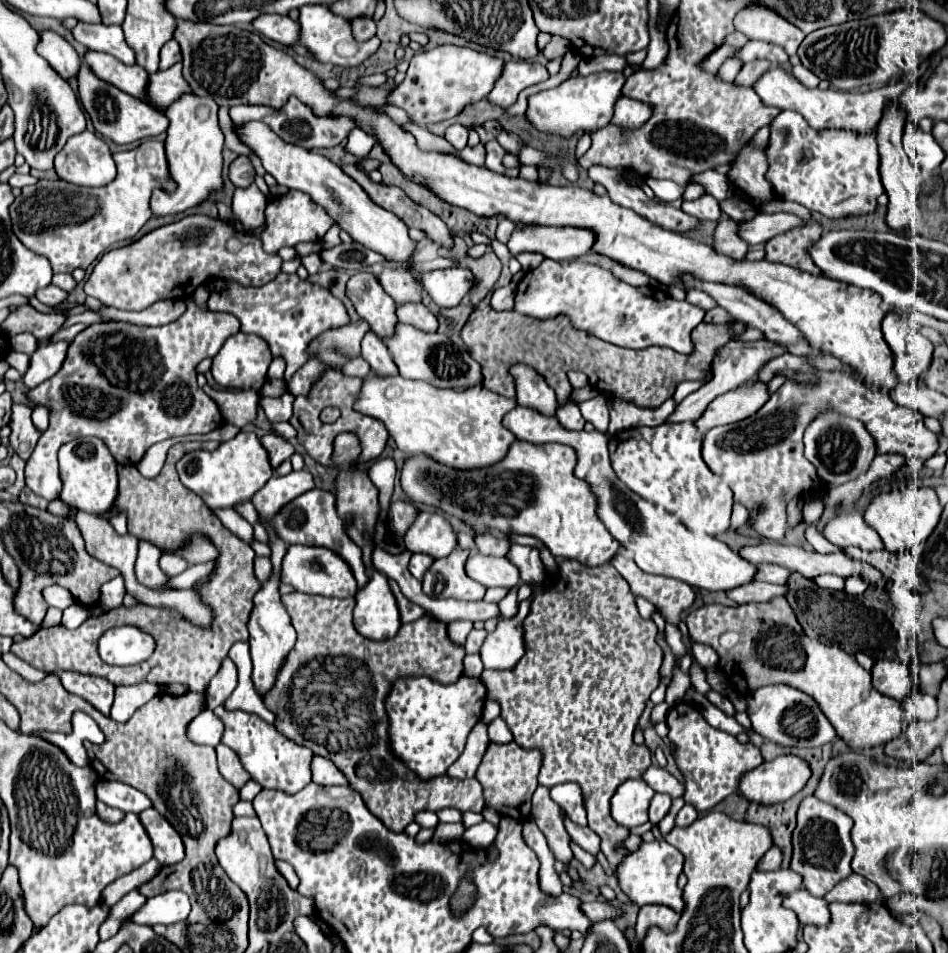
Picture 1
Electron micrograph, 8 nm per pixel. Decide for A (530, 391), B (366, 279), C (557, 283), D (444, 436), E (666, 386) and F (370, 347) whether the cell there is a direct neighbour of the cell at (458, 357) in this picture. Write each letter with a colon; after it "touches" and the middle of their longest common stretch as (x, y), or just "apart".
A: apart
B: touches (393, 333)
C: apart
D: touches (437, 386)
E: touches (477, 362)
F: touches (391, 357)

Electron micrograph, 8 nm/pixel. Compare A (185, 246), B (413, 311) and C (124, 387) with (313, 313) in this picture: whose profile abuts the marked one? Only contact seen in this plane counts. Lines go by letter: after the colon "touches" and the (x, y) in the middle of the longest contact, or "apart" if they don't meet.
A: touches (253, 286)
B: apart
C: touches (231, 314)

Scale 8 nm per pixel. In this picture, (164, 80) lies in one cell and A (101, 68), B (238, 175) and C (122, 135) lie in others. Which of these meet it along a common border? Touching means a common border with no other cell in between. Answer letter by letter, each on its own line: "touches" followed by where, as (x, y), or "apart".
A: touches (145, 86)
B: apart
C: touches (151, 104)

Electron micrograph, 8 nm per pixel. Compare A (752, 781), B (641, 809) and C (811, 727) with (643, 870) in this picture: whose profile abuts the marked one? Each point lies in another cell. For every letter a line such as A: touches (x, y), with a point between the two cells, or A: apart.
A: apart
B: apart
C: apart

